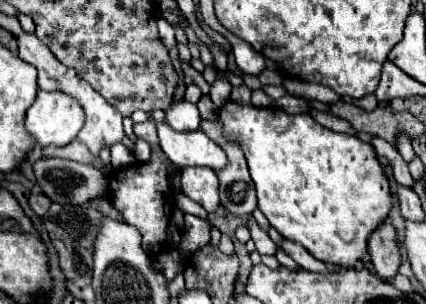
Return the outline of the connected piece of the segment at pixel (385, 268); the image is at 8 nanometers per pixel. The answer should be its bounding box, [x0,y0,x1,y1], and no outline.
[368,223,400,279]

